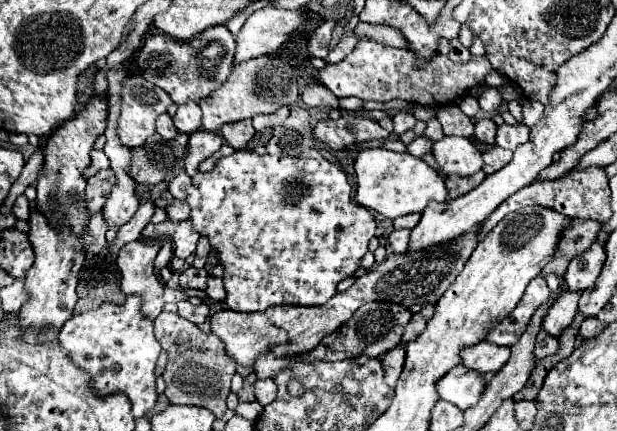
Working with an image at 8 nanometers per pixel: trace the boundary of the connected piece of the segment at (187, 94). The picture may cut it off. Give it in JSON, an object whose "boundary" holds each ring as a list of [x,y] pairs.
{"boundary":[[[210,27],[190,41],[178,41],[166,35],[150,35],[138,51],[138,71],[144,79],[164,89],[176,105],[186,101],[200,101],[212,95],[234,69],[236,41],[234,35],[222,27]]]}

